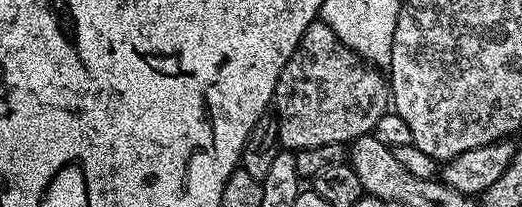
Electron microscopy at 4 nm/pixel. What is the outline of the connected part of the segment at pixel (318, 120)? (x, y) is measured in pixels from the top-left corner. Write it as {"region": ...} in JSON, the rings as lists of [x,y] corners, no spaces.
{"region":[[[319,19],[312,21],[310,27],[306,27],[306,31],[302,31],[302,39],[298,43],[294,55],[290,55],[286,67],[282,67],[282,75],[276,84],[274,112],[278,118],[278,135],[280,136],[281,146],[285,150],[295,151],[297,149],[305,149],[306,147],[326,147],[330,143],[344,145],[345,143],[351,143],[355,137],[369,136],[375,130],[378,119],[382,119],[382,115],[389,112],[390,109],[390,81],[385,74],[383,77],[380,73],[383,72],[377,66],[363,61],[350,47],[346,47],[346,43],[342,43],[338,39],[338,35],[334,35],[334,31],[330,31],[330,27],[326,22]]]}

